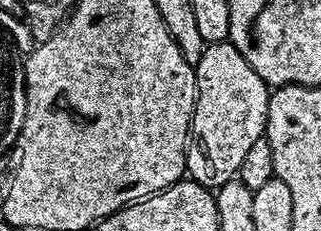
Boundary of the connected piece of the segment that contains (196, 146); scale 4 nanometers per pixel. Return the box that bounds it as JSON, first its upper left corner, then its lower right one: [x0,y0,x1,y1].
[186,41,271,189]

